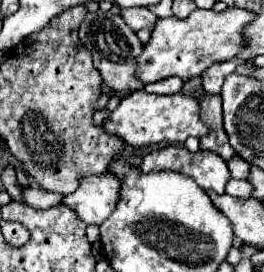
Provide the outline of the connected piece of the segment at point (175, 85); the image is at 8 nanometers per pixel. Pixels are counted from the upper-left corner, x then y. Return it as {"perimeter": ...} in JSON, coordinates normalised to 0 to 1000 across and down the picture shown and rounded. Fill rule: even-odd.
{"perimeter":[[[644,283],[644,290],[591,298],[591,305],[561,305],[545,320],[545,335],[553,342],[591,342],[591,349],[659,349],[659,342],[682,342],[689,305],[697,298],[682,283]]]}

